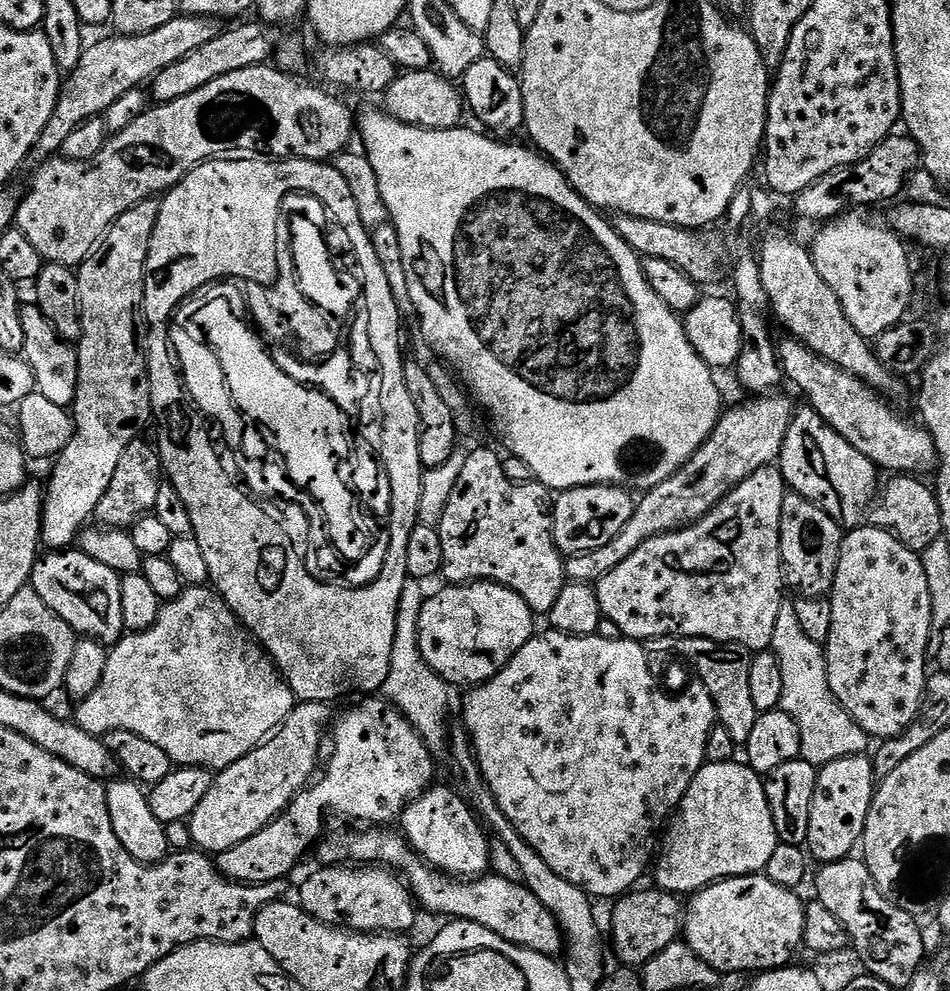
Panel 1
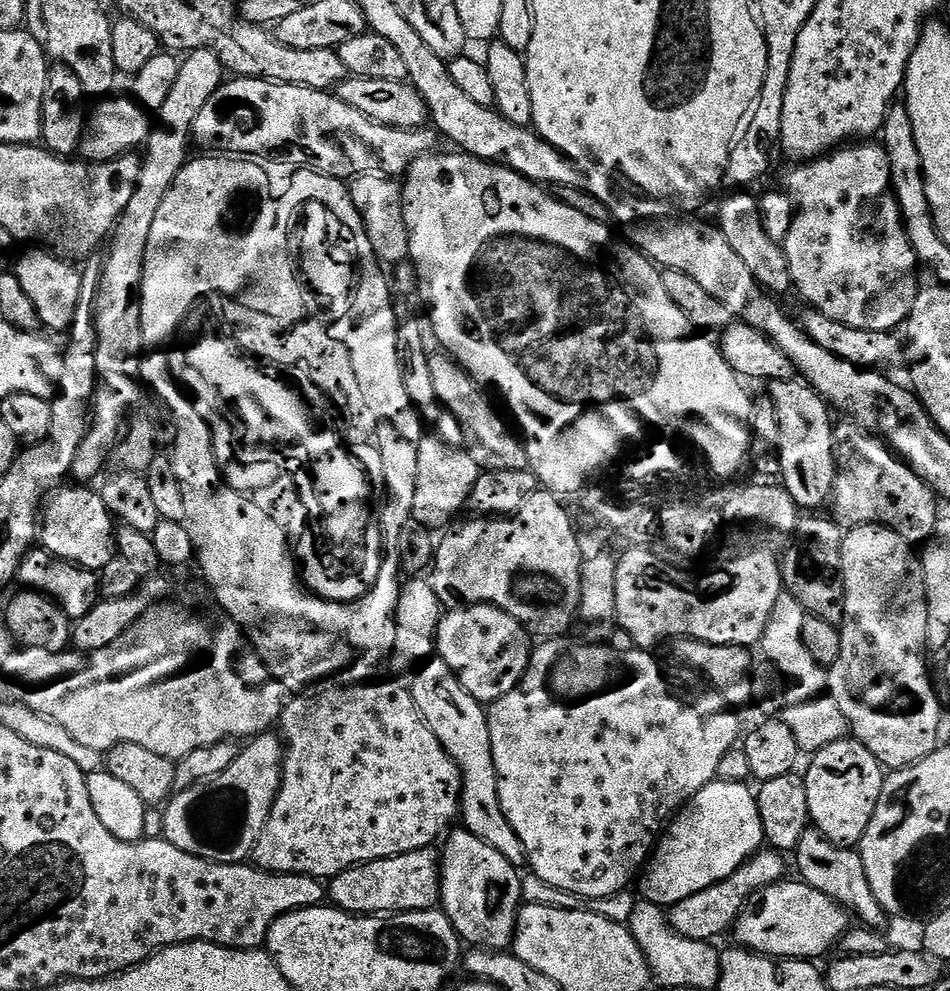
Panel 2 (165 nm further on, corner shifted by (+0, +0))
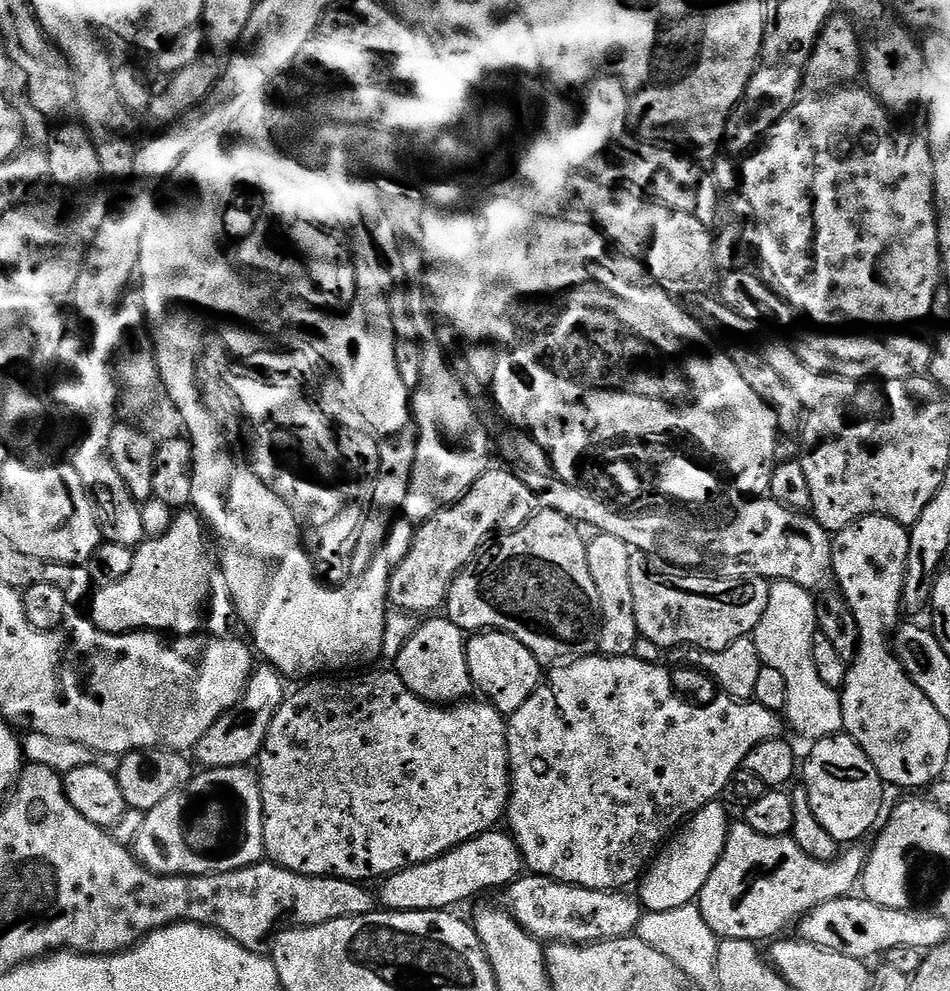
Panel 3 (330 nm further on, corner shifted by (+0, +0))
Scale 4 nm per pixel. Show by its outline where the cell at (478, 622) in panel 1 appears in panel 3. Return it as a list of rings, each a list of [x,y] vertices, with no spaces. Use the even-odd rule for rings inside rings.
[[[478,632],[468,642],[468,665],[472,687],[499,712],[511,714],[534,694],[542,679],[542,662],[518,638],[505,632]]]

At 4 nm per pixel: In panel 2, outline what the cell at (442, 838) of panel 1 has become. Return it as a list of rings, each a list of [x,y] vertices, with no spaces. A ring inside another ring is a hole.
[[[456,826],[447,833],[443,841],[442,855],[440,857],[440,899],[439,907],[454,930],[460,935],[465,945],[473,944],[473,949],[487,950],[489,952],[503,952],[511,949],[512,937],[516,934],[516,919],[522,907],[524,895],[520,885],[521,873],[517,865],[506,862],[494,846],[486,846],[482,838],[474,838],[462,826]]]

